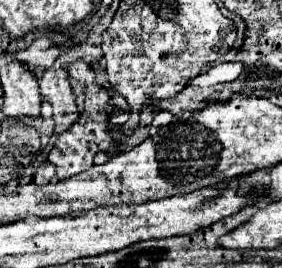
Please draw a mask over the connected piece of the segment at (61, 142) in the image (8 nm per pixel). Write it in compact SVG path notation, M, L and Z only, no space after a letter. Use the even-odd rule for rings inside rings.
M83 61L73 63L73 65L69 67L69 73L71 73L73 79L77 79L77 81L81 81L81 83L85 85L85 111L79 115L77 123L73 123L63 135L57 137L55 147L49 151L49 163L53 163L53 165L57 167L57 177L59 177L59 181L65 181L65 179L69 179L69 177L73 177L73 175L79 175L79 173L91 169L91 167L93 167L93 157L95 157L95 153L99 153L99 151L111 153L113 157L121 153L121 151L113 151L119 141L113 139L113 135L111 135L111 131L113 131L113 127L111 127L111 123L109 123L111 115L109 115L107 111L103 111L105 107L113 107L113 105L111 105L109 89L97 83L95 71L91 69L91 65L87 65L87 63L83 63Z

